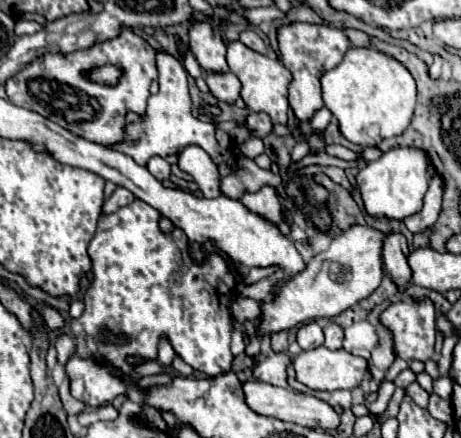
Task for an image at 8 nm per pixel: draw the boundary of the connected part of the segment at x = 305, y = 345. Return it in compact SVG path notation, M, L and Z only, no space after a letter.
M310 321L298 329L298 345L302 349L316 349L324 343L324 333L316 321Z

